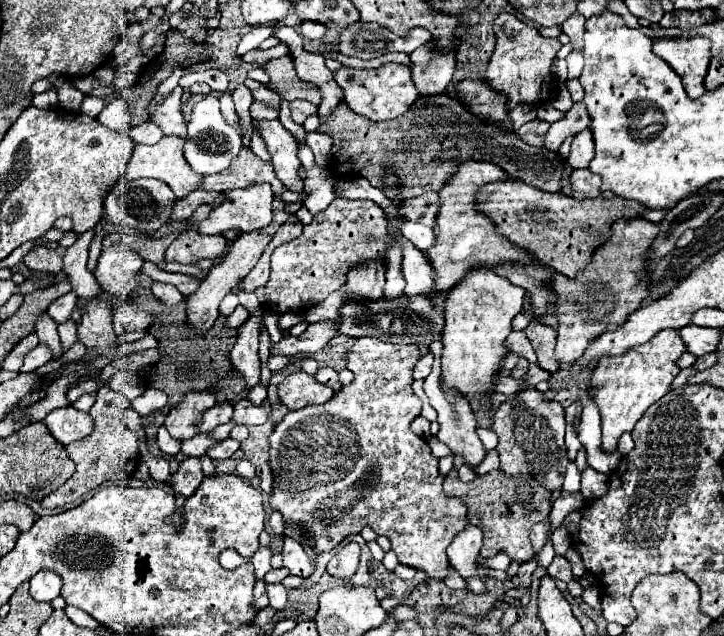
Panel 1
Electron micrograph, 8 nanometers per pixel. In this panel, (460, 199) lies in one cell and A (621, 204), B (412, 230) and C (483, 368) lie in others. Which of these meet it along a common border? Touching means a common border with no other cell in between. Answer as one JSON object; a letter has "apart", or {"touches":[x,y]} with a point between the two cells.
{"A":{"touches":[494,222]},"B":{"touches":[435,240]},"C":{"touches":[465,271]}}

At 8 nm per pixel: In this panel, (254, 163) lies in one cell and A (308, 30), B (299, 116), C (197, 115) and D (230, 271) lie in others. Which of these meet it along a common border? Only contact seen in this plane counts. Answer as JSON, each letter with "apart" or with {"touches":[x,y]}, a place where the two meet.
{"A":"apart","B":"apart","C":{"touches":[227,167]},"D":{"touches":[280,199]}}

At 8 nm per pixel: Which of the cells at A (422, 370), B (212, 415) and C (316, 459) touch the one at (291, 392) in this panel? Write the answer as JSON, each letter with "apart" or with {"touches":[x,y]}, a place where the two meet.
{"A":"apart","B":"apart","C":{"touches":[313,406]}}

